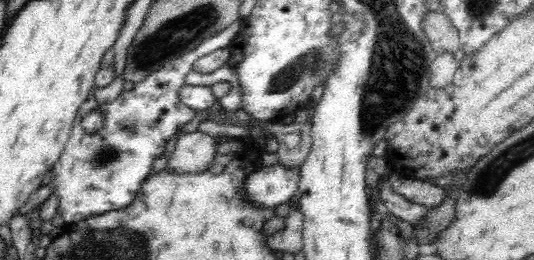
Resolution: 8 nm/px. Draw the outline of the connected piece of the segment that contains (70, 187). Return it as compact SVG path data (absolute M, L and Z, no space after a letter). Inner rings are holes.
M242 19L231 23L220 33L205 39L194 51L182 54L144 81L133 84L130 90L122 90L113 102L101 107L91 97L80 105L69 140L53 167L55 175L50 183L54 189L52 193L59 199L58 212L65 225L128 207L134 201L143 181L152 173L152 163L161 157L166 142L199 112L178 100L178 91L185 84L186 75L193 71L197 59L212 51L228 49L242 23ZM102 108L103 126L96 133L86 133L82 118Z

